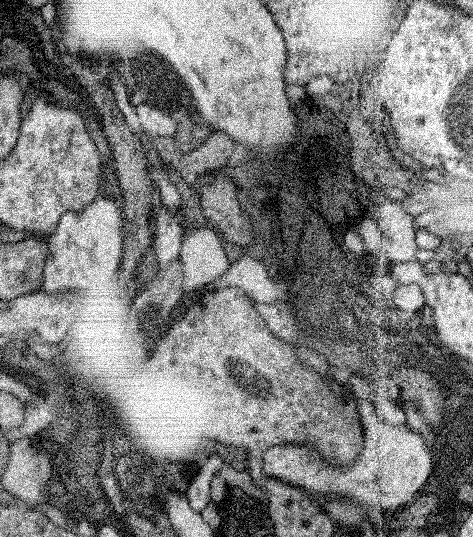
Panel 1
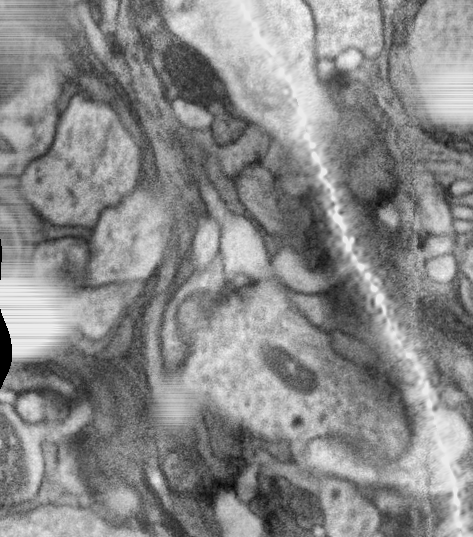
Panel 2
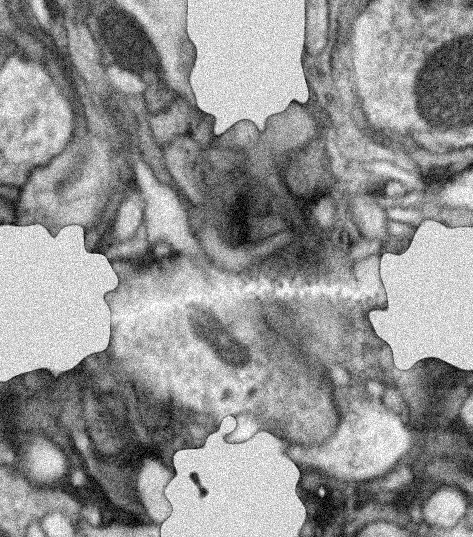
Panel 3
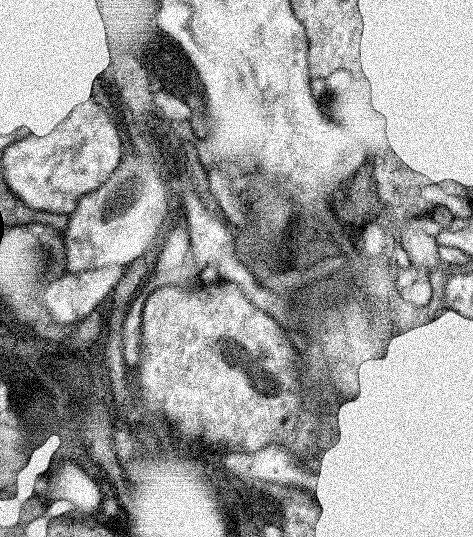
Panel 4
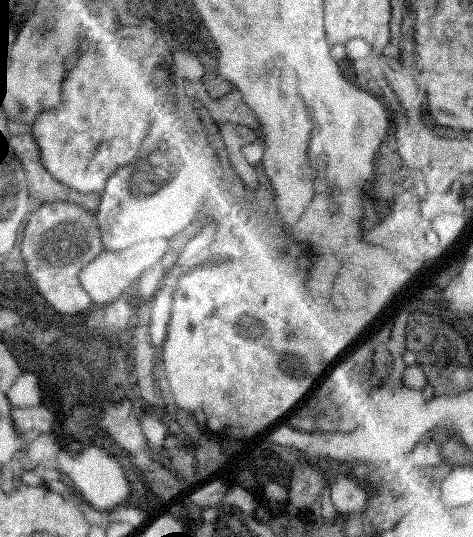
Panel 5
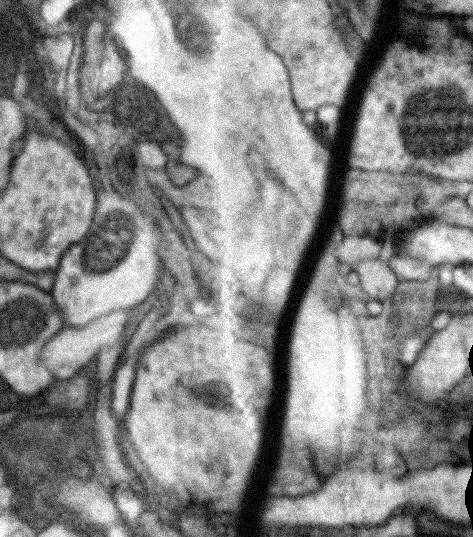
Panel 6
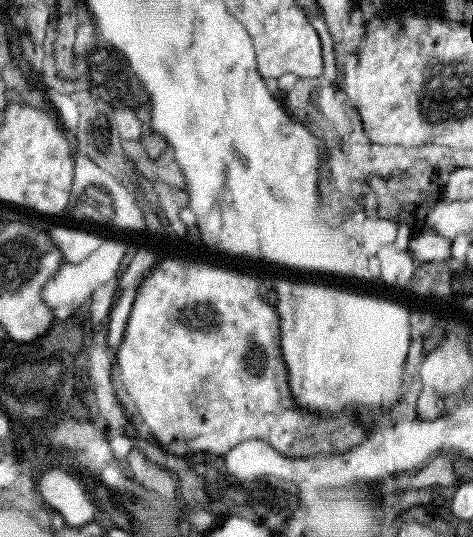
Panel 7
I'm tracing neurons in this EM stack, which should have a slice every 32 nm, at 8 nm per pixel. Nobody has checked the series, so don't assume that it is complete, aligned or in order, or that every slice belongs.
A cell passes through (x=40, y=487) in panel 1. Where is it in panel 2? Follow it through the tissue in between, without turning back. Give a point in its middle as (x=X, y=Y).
(x=69, y=477)

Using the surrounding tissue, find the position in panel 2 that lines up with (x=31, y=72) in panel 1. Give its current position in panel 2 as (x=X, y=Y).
(x=66, y=70)

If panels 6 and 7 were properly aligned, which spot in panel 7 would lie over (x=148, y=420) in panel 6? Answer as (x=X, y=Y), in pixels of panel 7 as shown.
(x=141, y=354)

